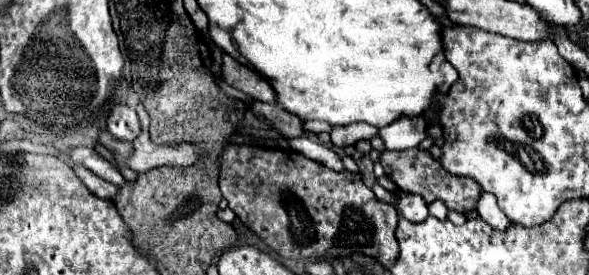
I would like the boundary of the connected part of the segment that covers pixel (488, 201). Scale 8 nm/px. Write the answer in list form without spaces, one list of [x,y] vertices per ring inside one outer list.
[[[482,194],[478,204],[476,204],[476,212],[482,220],[486,220],[490,226],[498,228],[498,230],[506,230],[506,226],[510,226],[510,220],[506,218],[506,214],[498,208],[496,204],[496,196],[492,194]]]

